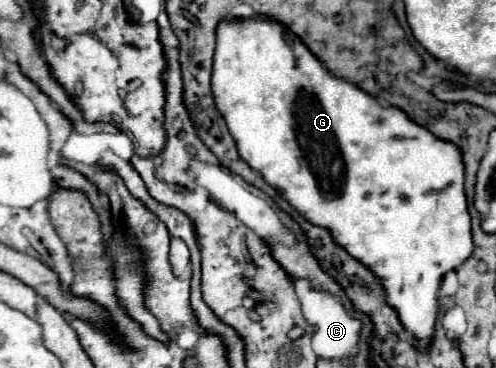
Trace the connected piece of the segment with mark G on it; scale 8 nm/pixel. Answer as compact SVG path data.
M234 17L234 19L222 19L216 27L216 53L214 53L214 67L212 67L212 95L216 101L216 109L224 117L228 131L234 135L234 141L238 143L240 157L254 167L254 171L262 173L266 183L270 183L294 209L298 209L312 225L326 227L350 255L354 255L358 261L366 263L386 287L386 295L390 299L390 305L398 311L398 317L402 323L406 323L406 329L418 339L418 347L426 349L430 343L430 335L434 335L434 323L438 313L438 285L442 277L456 269L460 263L464 263L474 249L472 243L472 223L468 213L468 201L464 191L464 159L458 145L436 137L426 127L414 123L408 113L404 113L400 107L380 107L376 99L360 89L356 83L350 83L342 77L332 75L322 61L310 53L308 45L286 29L280 21L272 17Z

